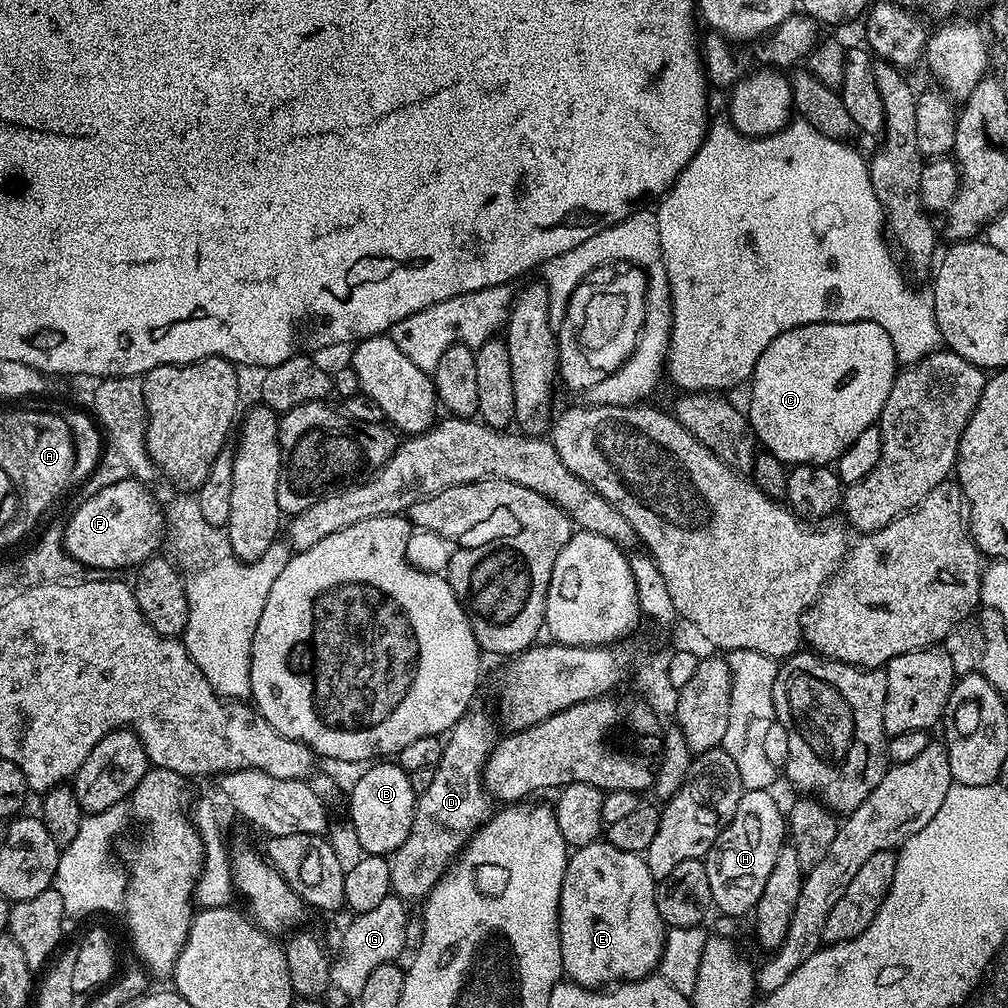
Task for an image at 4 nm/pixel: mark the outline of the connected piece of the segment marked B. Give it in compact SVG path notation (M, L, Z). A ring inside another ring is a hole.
M372 762L368 768L352 784L352 793L348 796L348 816L352 819L352 832L360 843L360 852L370 856L391 857L406 842L406 834L410 834L410 826L416 813L417 793L410 786L408 773L396 762Z

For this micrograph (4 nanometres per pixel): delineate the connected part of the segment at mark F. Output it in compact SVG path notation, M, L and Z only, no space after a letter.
M129 478L117 482L84 498L72 512L64 528L64 549L78 562L88 568L132 568L135 569L154 554L166 540L164 509L157 497L152 496L151 487L137 479Z

